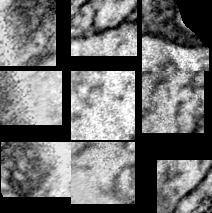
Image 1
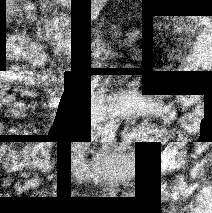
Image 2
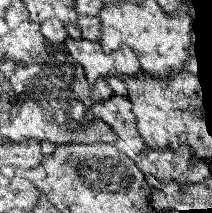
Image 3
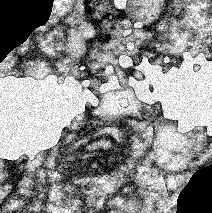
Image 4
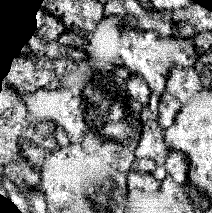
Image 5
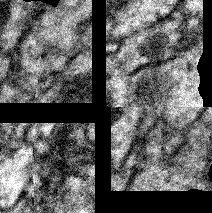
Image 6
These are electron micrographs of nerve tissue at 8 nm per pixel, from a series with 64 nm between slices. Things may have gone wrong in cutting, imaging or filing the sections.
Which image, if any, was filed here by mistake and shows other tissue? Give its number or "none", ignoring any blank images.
1

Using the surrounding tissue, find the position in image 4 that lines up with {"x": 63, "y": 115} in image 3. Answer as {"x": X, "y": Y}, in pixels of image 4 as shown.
{"x": 104, "y": 159}

